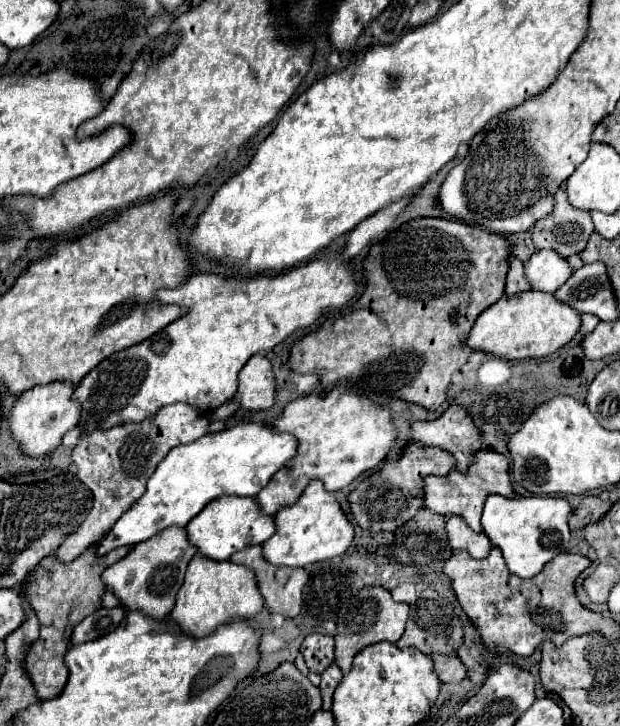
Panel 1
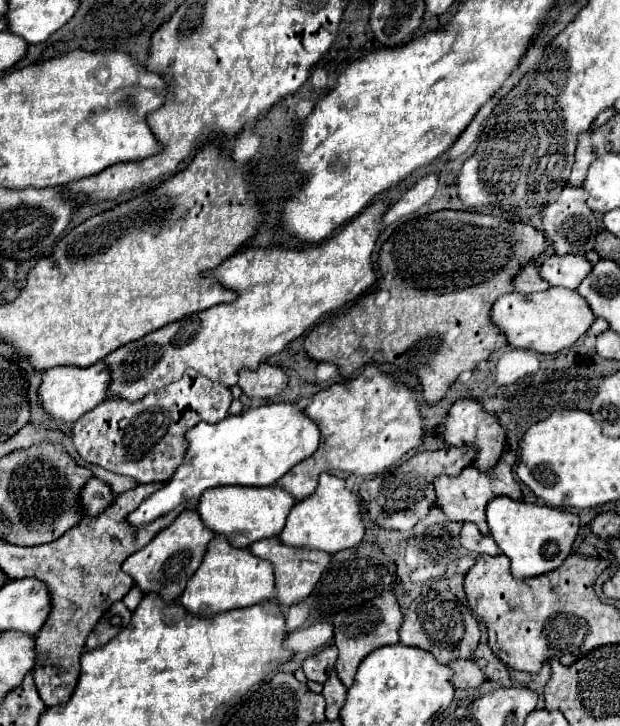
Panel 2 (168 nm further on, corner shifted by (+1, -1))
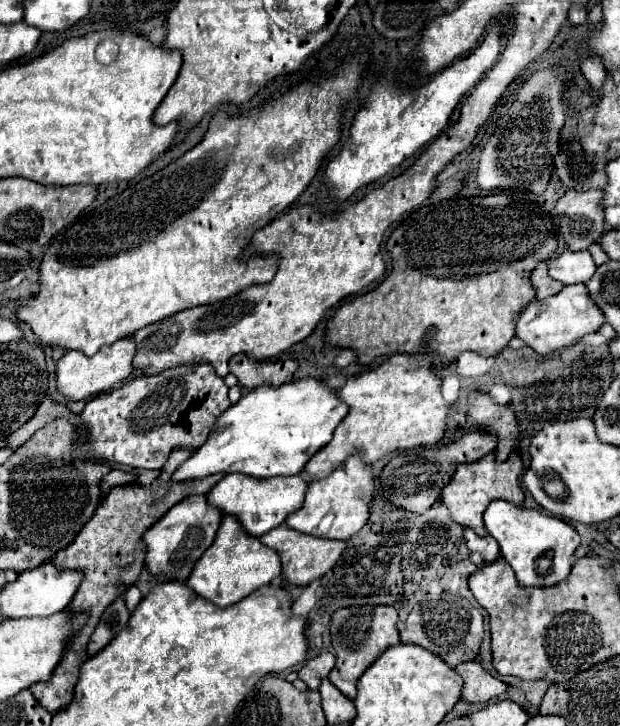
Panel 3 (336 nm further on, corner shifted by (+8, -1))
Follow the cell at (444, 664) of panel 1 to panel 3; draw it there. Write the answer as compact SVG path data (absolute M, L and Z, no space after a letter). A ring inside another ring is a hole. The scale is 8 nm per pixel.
M479 660L459 664L455 670L465 680L465 686L463 686L463 700L465 702L471 702L471 704L489 702L491 698L497 698L497 696L505 694L507 688L509 688L505 682L491 676L481 666Z

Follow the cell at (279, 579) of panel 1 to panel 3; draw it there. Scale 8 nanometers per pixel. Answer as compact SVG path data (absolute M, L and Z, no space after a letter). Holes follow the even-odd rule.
M281 524L271 532L263 534L261 542L279 552L281 564L283 564L283 576L287 578L289 584L297 584L297 586L307 586L315 578L329 572L339 560L341 552L347 548L347 542L343 540L321 540L315 536L305 536L303 532L293 532L287 524Z

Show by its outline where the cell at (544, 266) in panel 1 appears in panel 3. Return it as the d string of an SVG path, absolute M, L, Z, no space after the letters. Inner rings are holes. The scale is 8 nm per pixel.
M567 250L553 260L549 274L563 284L581 284L591 280L595 270L597 270L597 264L593 262L589 250L581 250L581 252Z

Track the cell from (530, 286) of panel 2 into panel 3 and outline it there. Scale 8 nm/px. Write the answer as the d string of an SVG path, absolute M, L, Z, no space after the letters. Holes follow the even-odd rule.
M541 262L541 264L533 270L531 282L533 282L535 290L537 290L537 300L545 300L545 298L549 298L549 296L555 296L555 294L563 288L563 284L561 284L559 280L553 280L553 278L549 276L549 264L547 264L547 262Z

